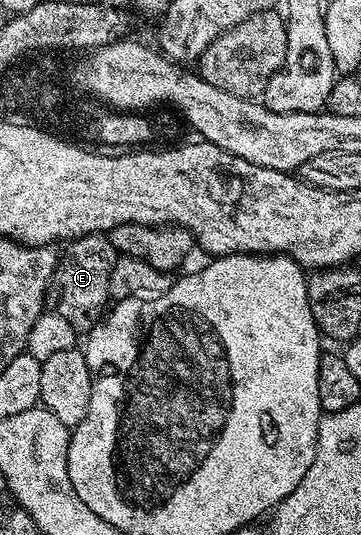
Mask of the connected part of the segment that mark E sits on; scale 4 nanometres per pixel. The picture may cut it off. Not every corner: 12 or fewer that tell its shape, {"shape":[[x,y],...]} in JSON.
{"shape":[[105,234],[68,241],[48,299],[78,334],[106,315],[118,254]]}

